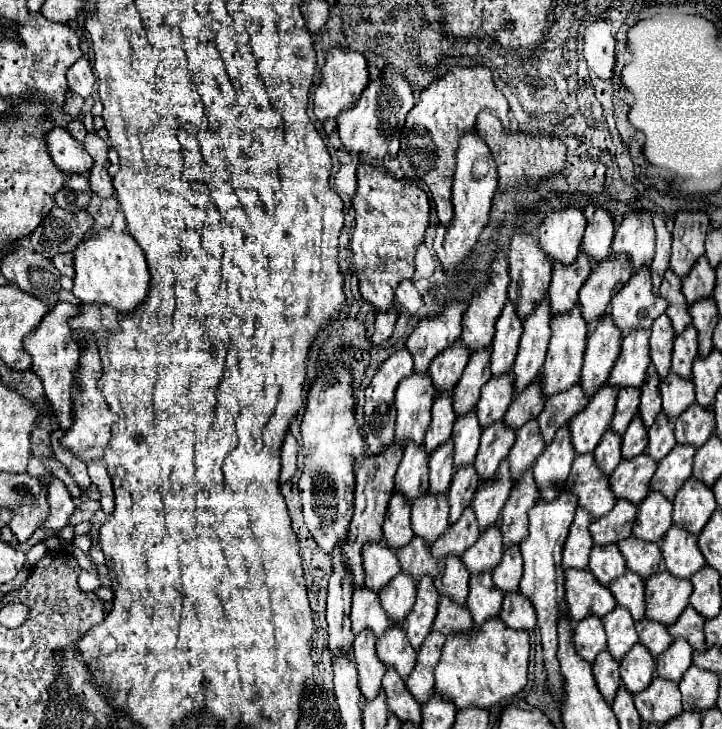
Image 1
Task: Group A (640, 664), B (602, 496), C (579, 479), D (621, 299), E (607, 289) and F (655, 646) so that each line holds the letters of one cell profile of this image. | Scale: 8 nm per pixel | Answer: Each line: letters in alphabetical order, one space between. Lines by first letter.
A
B C
D
E
F

